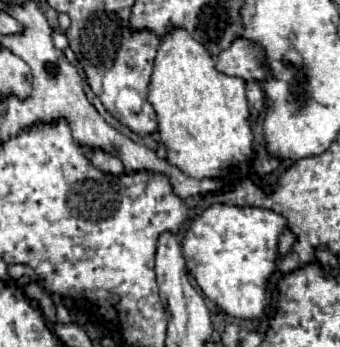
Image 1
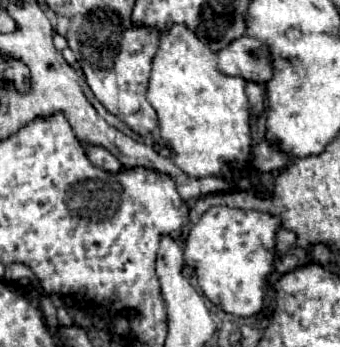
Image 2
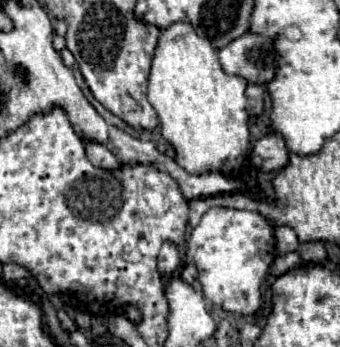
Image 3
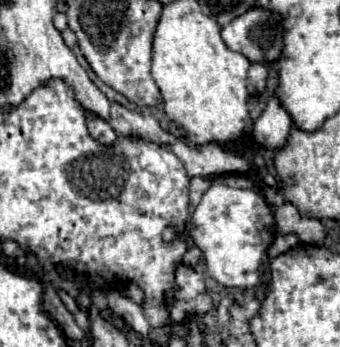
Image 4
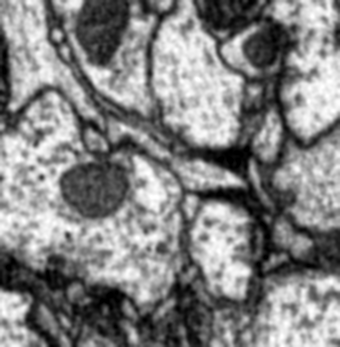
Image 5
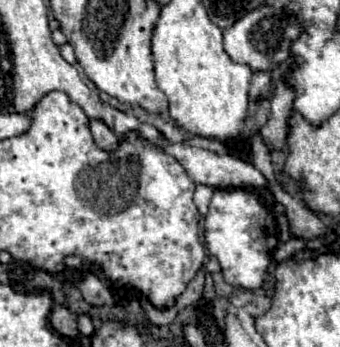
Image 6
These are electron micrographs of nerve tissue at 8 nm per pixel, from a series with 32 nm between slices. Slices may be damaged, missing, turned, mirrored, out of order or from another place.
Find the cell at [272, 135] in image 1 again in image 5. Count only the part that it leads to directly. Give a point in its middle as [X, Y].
[321, 76]

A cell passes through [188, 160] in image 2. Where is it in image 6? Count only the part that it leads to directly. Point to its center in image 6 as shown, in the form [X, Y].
[207, 92]

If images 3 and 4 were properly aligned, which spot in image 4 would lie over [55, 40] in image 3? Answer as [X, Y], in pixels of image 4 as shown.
[58, 17]

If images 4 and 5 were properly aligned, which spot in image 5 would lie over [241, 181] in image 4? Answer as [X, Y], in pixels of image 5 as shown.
[236, 197]

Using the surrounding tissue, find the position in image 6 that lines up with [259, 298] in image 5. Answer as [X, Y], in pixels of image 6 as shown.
[277, 287]

